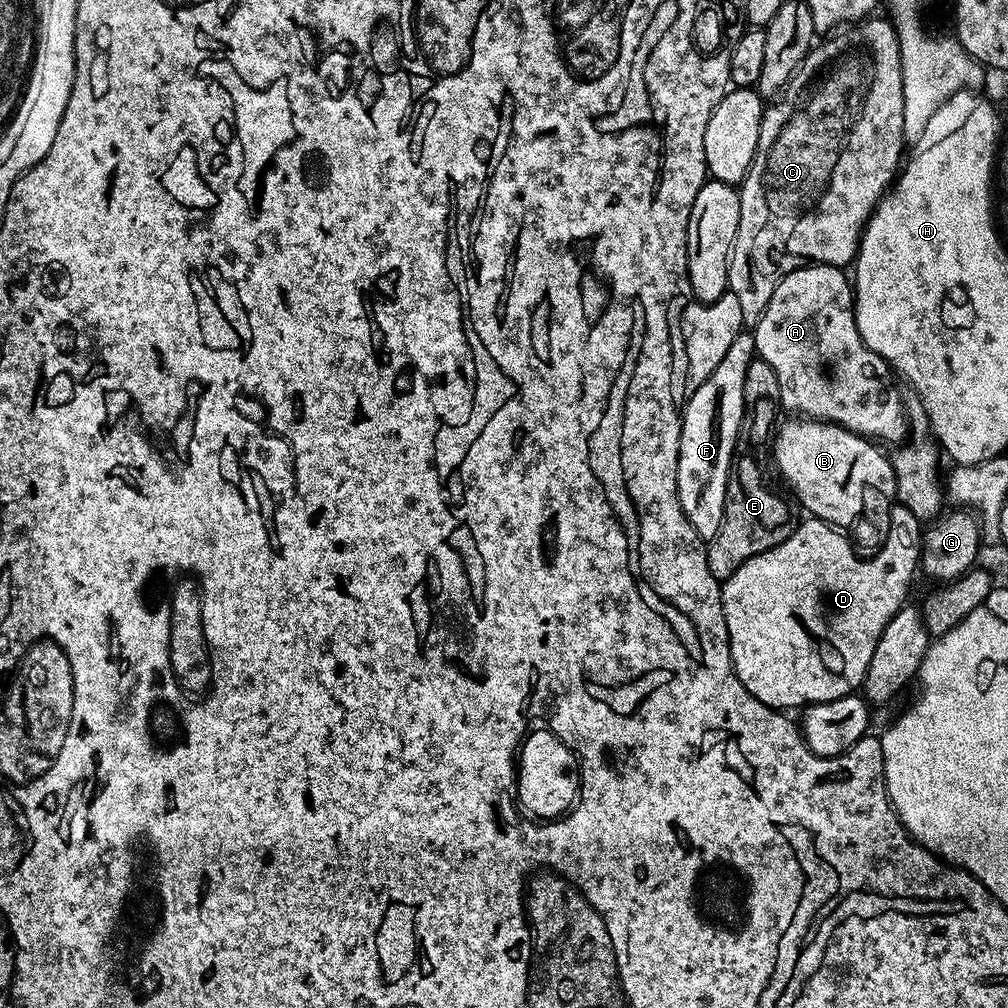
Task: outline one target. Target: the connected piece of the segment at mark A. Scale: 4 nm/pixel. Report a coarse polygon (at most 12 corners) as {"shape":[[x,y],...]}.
{"shape":[[845,269],[781,277],[754,325],[788,414],[896,446],[889,364]]}

